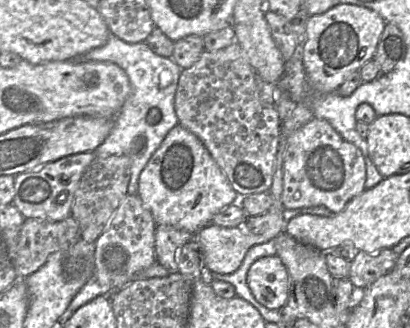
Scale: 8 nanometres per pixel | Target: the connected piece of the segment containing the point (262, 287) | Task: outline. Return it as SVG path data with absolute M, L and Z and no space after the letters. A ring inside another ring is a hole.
M277 255L253 262L246 282L255 300L268 309L281 310L288 300L289 275Z

